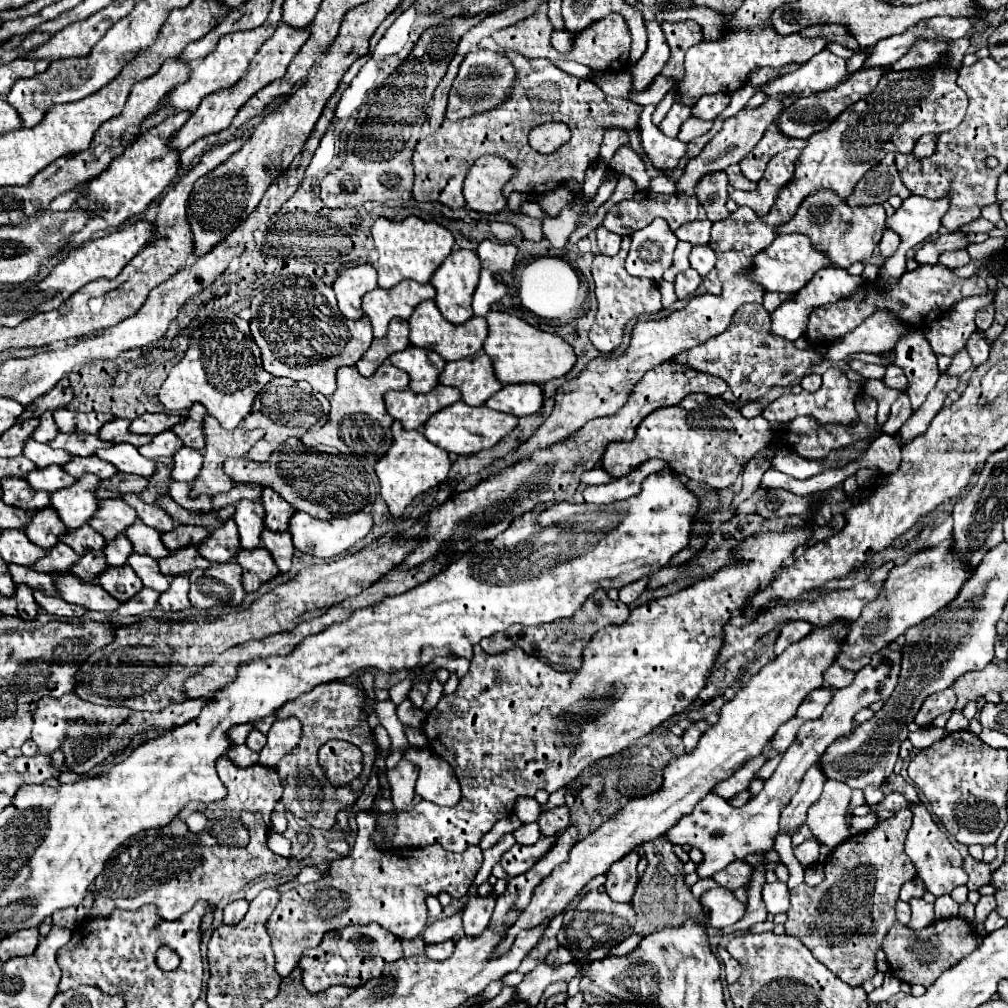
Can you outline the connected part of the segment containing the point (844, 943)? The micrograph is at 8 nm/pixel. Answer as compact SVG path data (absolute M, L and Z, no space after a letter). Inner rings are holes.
M901 809L893 817L881 821L879 827L849 837L829 855L825 863L825 879L817 887L805 887L805 883L801 883L799 887L791 889L791 909L787 911L785 933L801 939L801 943L813 953L817 961L821 961L841 981L853 987L877 973L875 953L879 951L889 927L895 923L895 903L899 899L899 889L903 883L915 877L913 863L903 851L909 821L909 809Z

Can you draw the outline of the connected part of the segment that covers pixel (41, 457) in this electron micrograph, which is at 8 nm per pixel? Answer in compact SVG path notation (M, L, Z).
M33 439L25 443L23 455L31 459L39 469L45 469L49 465L67 465L71 461L71 455L65 453L63 449L51 449L49 445L41 445Z

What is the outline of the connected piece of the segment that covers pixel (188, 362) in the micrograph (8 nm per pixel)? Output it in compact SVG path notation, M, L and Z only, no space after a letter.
M237 315L207 317L193 331L191 345L185 357L171 369L165 379L159 401L169 413L181 413L191 409L193 403L207 407L207 413L219 419L221 427L235 429L249 413L257 393L269 383L271 375L263 369L261 351L253 341L249 321Z

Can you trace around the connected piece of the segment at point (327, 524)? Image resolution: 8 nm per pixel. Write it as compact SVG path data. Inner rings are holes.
M297 511L293 515L293 521L289 523L289 531L293 535L293 545L301 551L301 553L309 553L321 559L331 559L337 557L341 553L345 553L349 547L353 547L357 541L361 541L373 527L373 517L365 515L365 513L357 513L353 517L345 517L345 519L333 519L333 521L321 521L321 519L313 519L307 513Z

